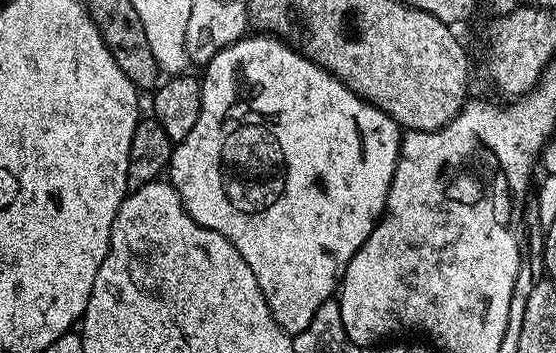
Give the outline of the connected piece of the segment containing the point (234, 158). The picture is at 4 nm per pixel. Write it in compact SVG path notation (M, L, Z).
M250 33L237 39L232 45L220 49L212 61L205 64L202 80L202 104L200 117L196 117L196 125L184 141L180 141L170 152L168 182L178 191L182 208L190 214L192 221L202 227L220 233L236 250L244 261L248 261L248 269L256 276L256 285L260 285L260 293L264 293L264 301L270 310L270 316L293 337L304 333L308 325L312 325L312 317L316 317L316 309L335 298L341 284L342 275L348 269L348 261L356 257L360 245L368 241L374 224L382 217L388 201L388 189L392 185L392 173L396 173L396 161L400 153L403 132L398 124L392 121L380 109L366 103L352 89L348 89L334 75L328 74L320 65L316 65L308 57L294 50L284 39L269 33Z

